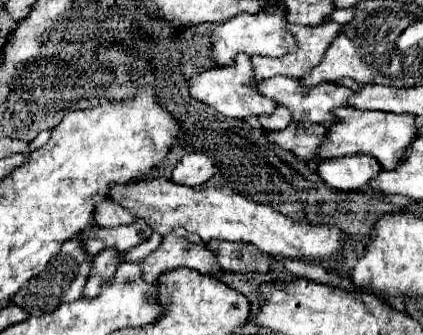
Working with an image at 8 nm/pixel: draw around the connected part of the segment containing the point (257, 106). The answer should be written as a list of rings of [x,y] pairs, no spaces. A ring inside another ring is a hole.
[[[240,54],[234,58],[234,64],[230,66],[218,66],[218,68],[210,68],[204,70],[196,76],[192,76],[188,80],[188,92],[190,98],[204,102],[208,106],[212,106],[216,112],[220,112],[222,116],[228,118],[248,118],[248,116],[260,116],[260,114],[270,114],[276,108],[276,102],[254,92],[250,86],[254,84],[254,70],[250,64],[250,56],[248,54]]]

